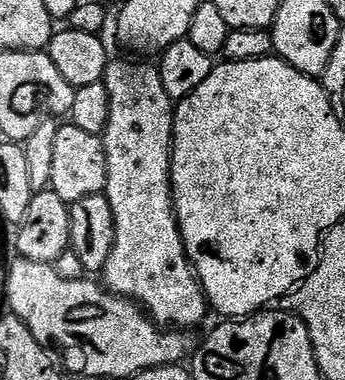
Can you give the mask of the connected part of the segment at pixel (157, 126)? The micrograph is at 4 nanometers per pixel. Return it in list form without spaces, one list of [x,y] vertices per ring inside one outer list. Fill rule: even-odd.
[[[109,60],[104,72],[104,86],[110,95],[110,119],[103,131],[110,211],[114,211],[114,251],[106,259],[102,281],[117,297],[135,301],[157,325],[172,331],[192,331],[210,313],[208,298],[196,277],[196,269],[186,255],[184,240],[176,222],[172,202],[172,136],[174,135],[174,102],[162,87],[162,75],[155,64],[143,65],[143,60]]]

